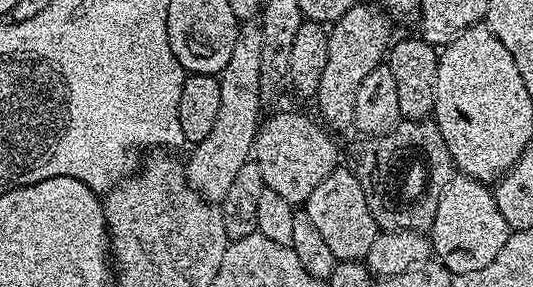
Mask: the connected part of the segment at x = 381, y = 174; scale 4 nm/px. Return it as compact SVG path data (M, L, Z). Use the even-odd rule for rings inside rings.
M402 119L386 133L361 135L356 139L358 141L349 145L347 168L357 174L359 187L363 187L367 207L378 230L390 233L425 233L432 230L441 192L455 175L451 151L447 151L447 143L443 143L436 121Z

